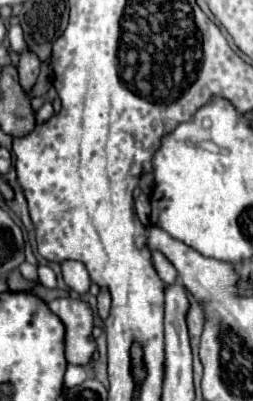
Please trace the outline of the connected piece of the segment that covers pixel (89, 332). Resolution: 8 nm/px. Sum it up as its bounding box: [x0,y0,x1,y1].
[49,298,97,366]

